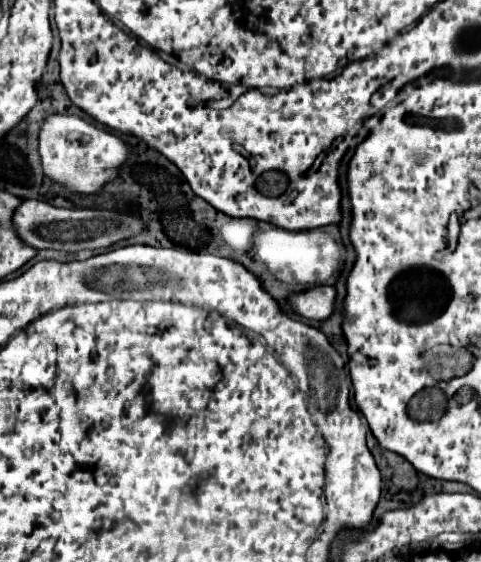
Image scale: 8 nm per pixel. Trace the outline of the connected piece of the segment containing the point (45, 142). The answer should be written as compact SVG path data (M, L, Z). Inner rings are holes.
M51 115L45 119L41 133L39 133L39 155L43 161L43 171L47 177L51 177L53 181L69 187L71 191L77 193L95 193L99 191L107 181L111 181L117 175L119 165L127 159L129 155L129 147L117 139L113 133L97 129L95 125L83 121L81 117L73 117L73 115Z

